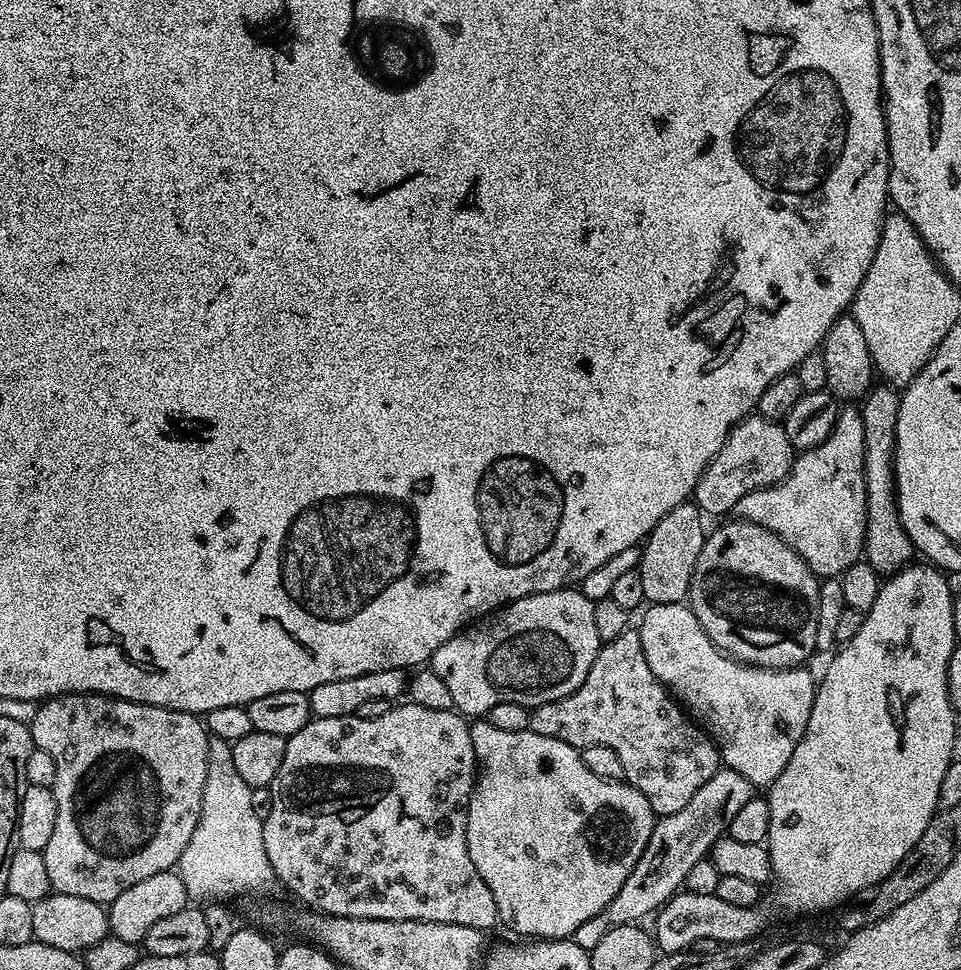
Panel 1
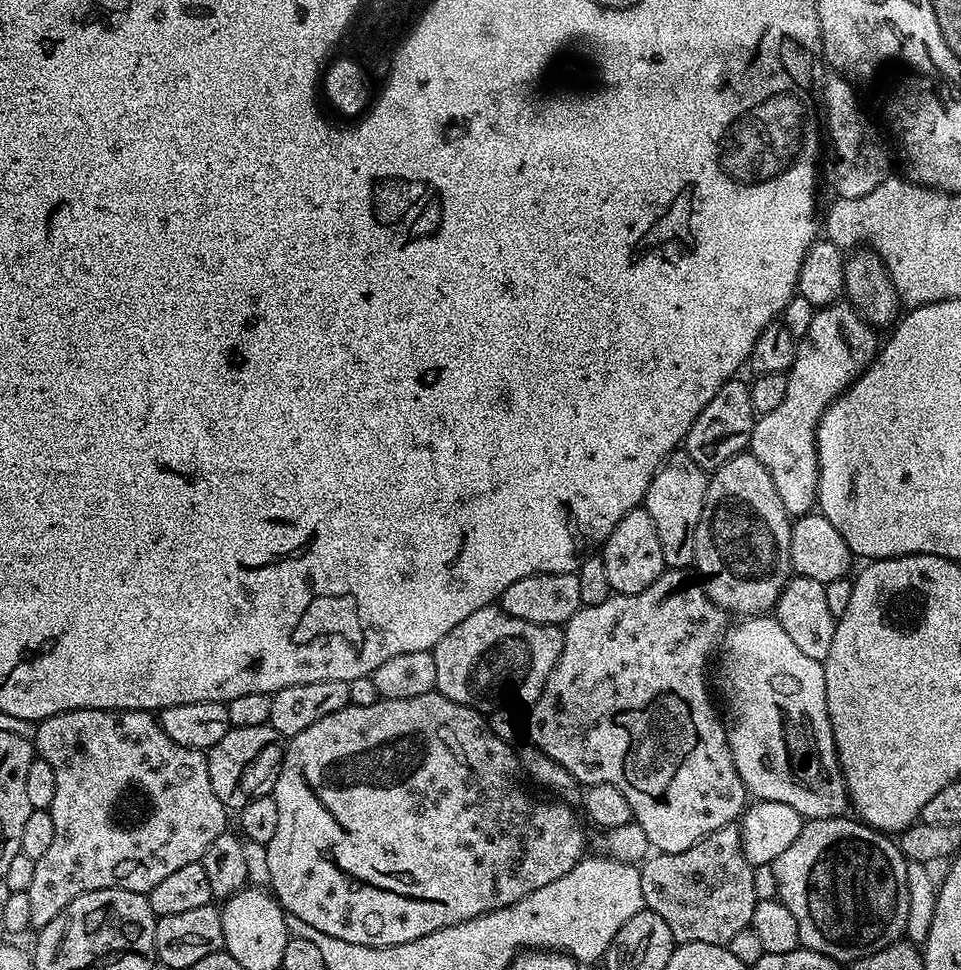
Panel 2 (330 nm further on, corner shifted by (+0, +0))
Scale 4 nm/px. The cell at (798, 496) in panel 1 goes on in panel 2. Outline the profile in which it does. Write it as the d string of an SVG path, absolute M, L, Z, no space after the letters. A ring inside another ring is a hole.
M837 302L828 304L824 308L817 308L814 319L810 321L810 327L806 329L806 334L799 337L796 353L794 354L794 362L788 369L788 381L786 382L786 395L782 397L782 402L776 409L770 410L770 414L756 417L756 425L752 431L752 442L750 451L754 458L758 458L758 462L762 462L762 466L766 466L766 470L770 474L770 478L774 481L774 487L778 490L778 498L782 498L782 506L788 511L789 517L795 518L804 516L808 512L813 511L817 507L816 495L818 494L818 454L816 453L816 427L820 424L820 419L824 411L832 405L833 400L837 400L840 395L856 381L868 367L872 365L872 360L878 351L878 340L876 344L877 329L868 324L858 313L855 308L847 302Z

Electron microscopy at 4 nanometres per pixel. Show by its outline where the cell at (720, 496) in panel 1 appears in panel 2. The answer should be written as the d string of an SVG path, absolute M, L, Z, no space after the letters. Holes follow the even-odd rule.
M740 378L726 381L722 390L706 402L702 414L694 421L690 430L683 437L682 448L698 462L705 470L721 468L730 458L734 458L739 452L745 451L751 445L752 431L756 425L756 411L750 402L750 387L743 384Z

